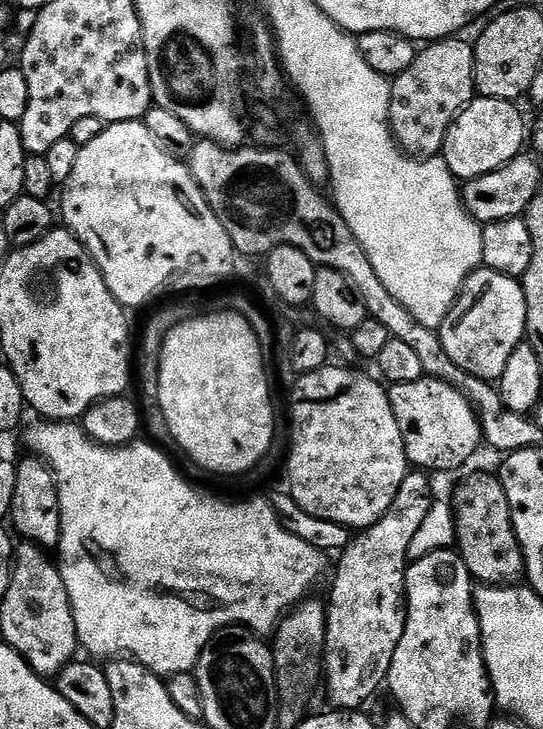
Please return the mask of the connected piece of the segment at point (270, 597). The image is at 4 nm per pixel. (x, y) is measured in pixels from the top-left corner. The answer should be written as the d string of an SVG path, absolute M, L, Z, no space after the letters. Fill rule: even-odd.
M40 422L37 428L30 429L24 436L25 446L32 451L29 453L45 461L56 478L58 502L62 514L58 567L72 603L77 637L84 638L88 632L92 640L105 640L104 648L109 652L107 654L109 657L116 658L121 654L130 654L136 663L144 665L161 678L167 678L174 674L192 672L196 663L200 661L204 647L222 628L243 626L249 632L257 634L275 633L277 624L309 595L307 592L315 586L316 579L323 574L326 556L314 546L302 542L302 538L294 538L294 534L287 532L267 499L231 504L228 500L215 500L212 496L203 496L202 493L195 492L180 477L179 470L154 445L140 443L124 444L121 448L107 448L95 444L84 433L83 427L76 422Z

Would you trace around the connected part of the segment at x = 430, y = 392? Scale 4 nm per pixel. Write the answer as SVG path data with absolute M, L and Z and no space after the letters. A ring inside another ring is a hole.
M425 378L418 382L391 385L388 401L402 434L409 465L425 473L452 472L475 454L476 447L481 447L480 420L472 404L445 380Z

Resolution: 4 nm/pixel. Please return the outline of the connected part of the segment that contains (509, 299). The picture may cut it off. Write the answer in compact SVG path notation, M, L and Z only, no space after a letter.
M483 266L465 278L454 306L438 329L444 353L466 374L489 382L502 378L510 354L525 343L527 330L523 283L515 276L498 274Z

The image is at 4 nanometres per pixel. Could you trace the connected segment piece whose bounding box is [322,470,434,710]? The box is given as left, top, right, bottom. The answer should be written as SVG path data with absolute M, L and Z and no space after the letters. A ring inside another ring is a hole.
M409 471L408 477L398 486L398 494L394 494L394 502L390 502L390 510L378 522L363 529L352 543L339 553L336 564L336 577L332 580L332 593L326 599L326 642L324 643L323 679L328 680L328 700L336 710L360 710L364 703L375 694L387 681L390 662L394 658L394 650L398 642L402 642L404 633L404 617L406 615L406 597L404 595L404 573L410 563L408 547L418 534L418 526L432 509L434 497L428 485L429 477L423 471Z

